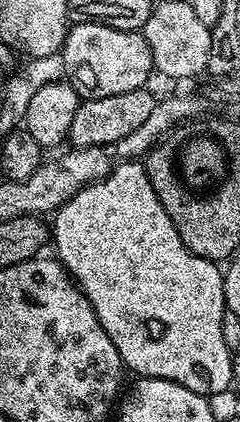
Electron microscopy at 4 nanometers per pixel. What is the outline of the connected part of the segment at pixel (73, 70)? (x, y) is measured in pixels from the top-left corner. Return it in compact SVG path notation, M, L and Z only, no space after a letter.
M76 23L67 30L60 54L64 61L65 82L70 83L72 89L76 89L79 100L116 97L116 93L132 93L132 89L146 87L150 75L155 74L152 49L148 49L148 41L141 31L112 29L99 23Z

